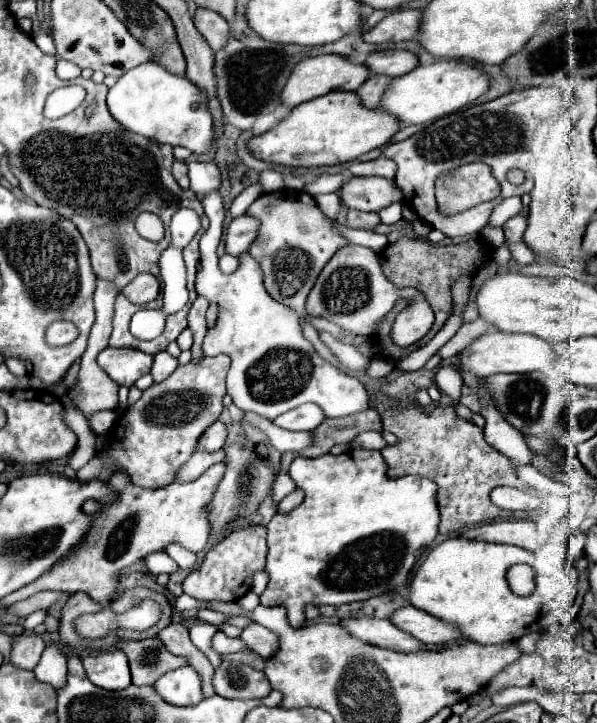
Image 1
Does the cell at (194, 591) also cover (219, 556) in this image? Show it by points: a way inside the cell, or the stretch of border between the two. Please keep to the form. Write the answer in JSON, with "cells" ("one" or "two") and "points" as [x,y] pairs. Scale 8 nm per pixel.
{"cells":"one","points":[[203,574]]}

